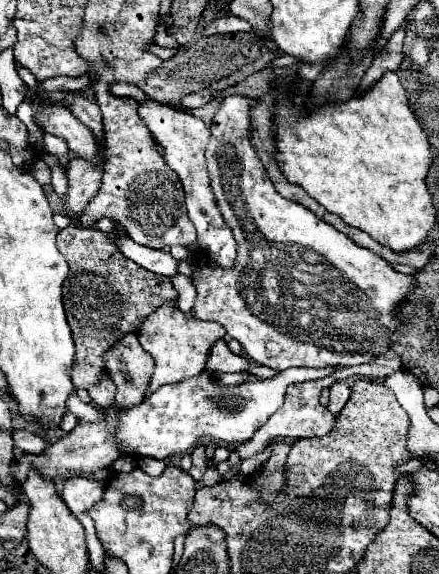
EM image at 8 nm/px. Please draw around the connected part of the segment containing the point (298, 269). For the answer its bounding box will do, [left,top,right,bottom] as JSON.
[191,97,415,371]

